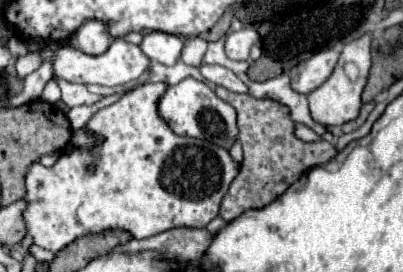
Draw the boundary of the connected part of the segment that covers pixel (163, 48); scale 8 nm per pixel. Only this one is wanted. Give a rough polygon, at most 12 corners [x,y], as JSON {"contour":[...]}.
{"contour":[[152,31],[144,35],[142,51],[156,63],[174,65],[184,39]]}

